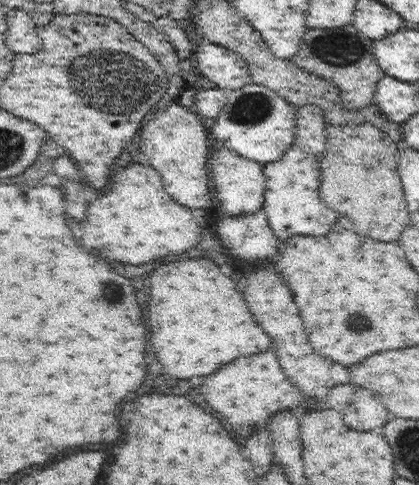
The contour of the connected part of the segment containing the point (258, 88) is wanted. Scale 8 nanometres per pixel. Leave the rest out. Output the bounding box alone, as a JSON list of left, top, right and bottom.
[209,83,294,165]

